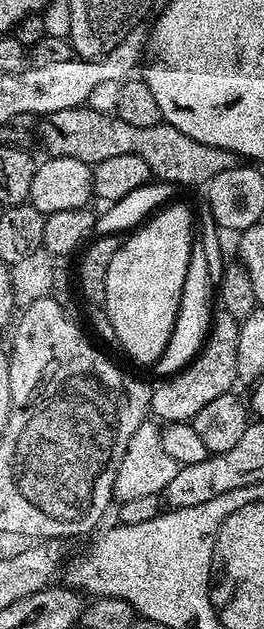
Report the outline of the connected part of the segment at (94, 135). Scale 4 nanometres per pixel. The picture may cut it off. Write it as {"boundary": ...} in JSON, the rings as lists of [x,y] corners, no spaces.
{"boundary":[[[87,106],[56,110],[51,116],[41,117],[38,121],[36,136],[42,139],[47,157],[76,158],[91,166],[104,162],[104,158],[116,158],[116,154],[136,154],[136,158],[144,158],[144,162],[148,162],[151,177],[158,179],[159,176],[160,179],[167,180],[170,184],[204,186],[216,174],[221,174],[223,170],[237,168],[240,164],[240,158],[236,153],[223,148],[213,148],[204,142],[196,142],[196,138],[188,138],[188,134],[176,130],[176,126],[171,124],[161,122],[152,126],[132,126],[129,122],[119,120],[117,115],[109,112],[97,112]]]}

